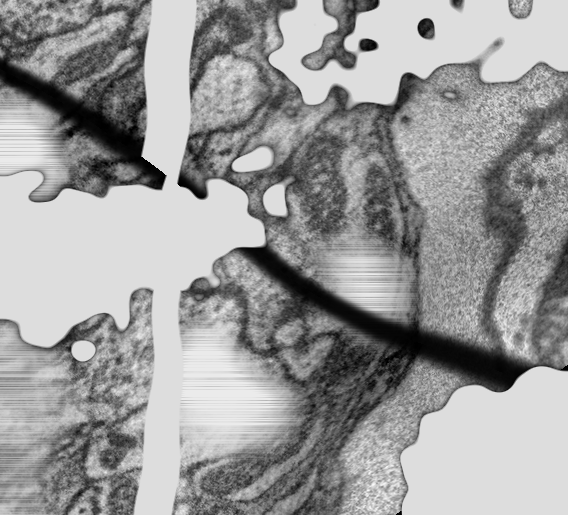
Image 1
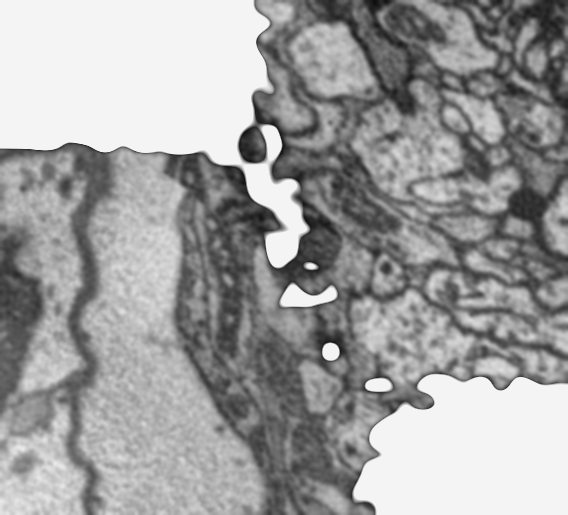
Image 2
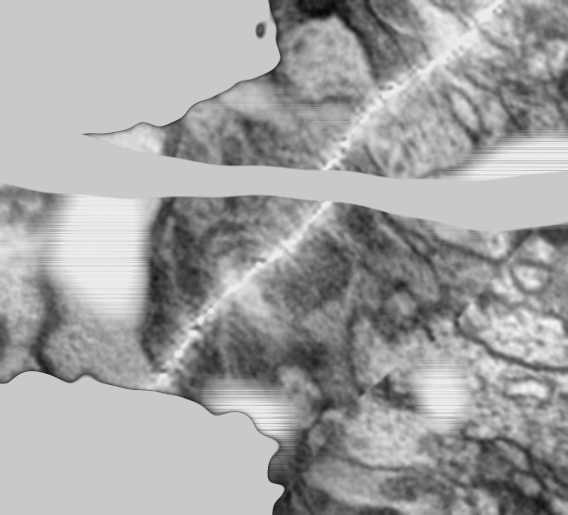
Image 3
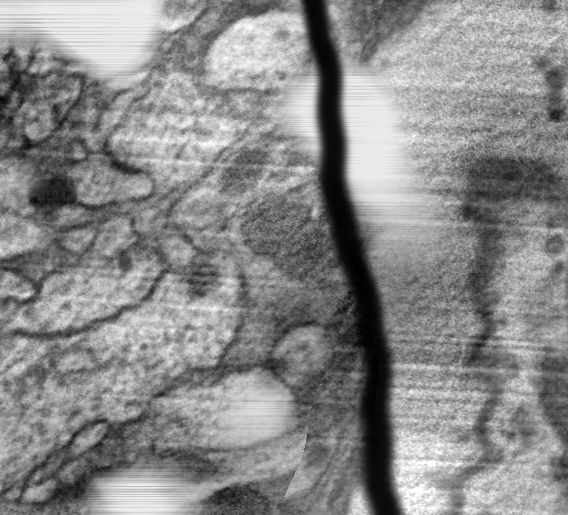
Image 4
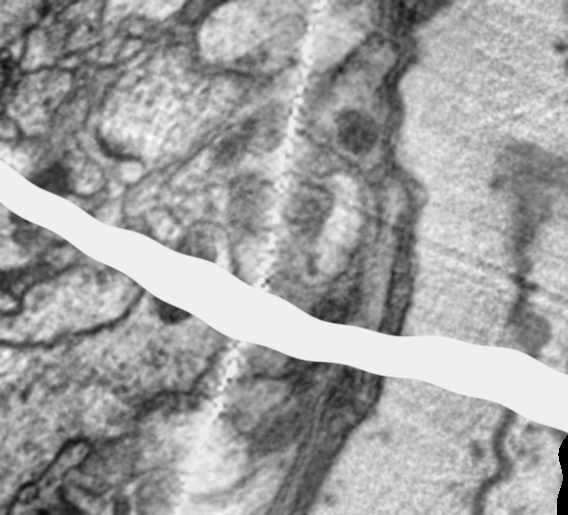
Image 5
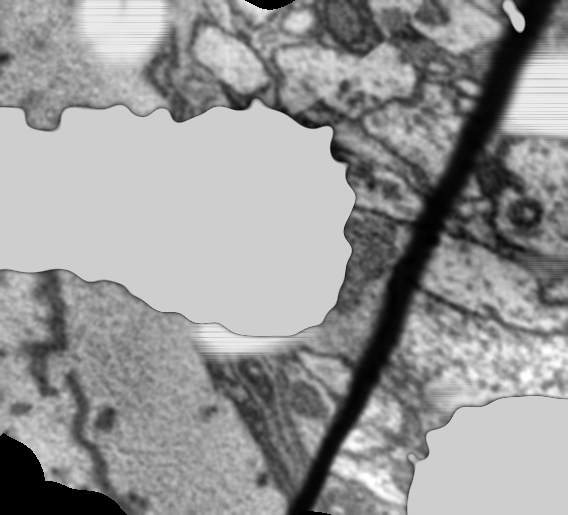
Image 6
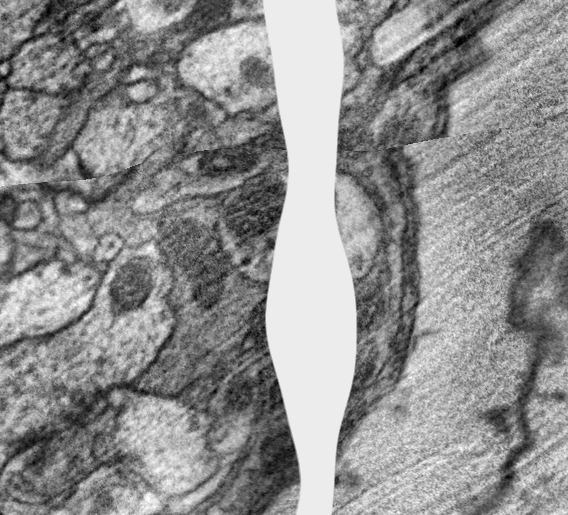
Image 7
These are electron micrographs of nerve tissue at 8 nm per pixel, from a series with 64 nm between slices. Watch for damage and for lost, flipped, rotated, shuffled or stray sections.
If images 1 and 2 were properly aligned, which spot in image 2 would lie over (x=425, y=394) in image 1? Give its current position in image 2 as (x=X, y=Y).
(x=205, y=438)

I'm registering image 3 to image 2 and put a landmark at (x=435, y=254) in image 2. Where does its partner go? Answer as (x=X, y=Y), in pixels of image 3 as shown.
(x=443, y=299)

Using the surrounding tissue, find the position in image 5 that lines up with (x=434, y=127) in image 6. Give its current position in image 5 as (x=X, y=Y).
(x=186, y=86)

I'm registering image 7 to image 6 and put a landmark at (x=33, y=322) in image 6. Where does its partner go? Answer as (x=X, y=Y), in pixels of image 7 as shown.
(x=535, y=307)

